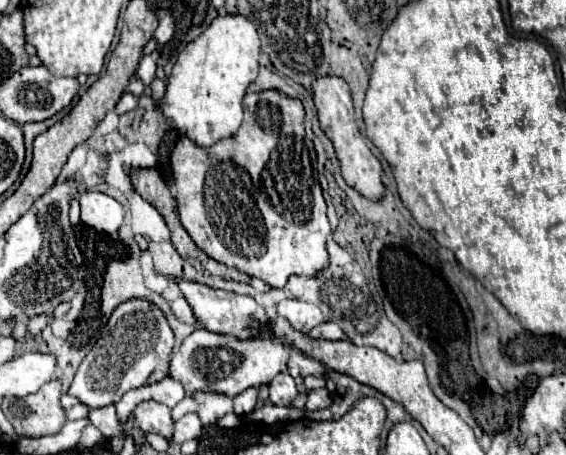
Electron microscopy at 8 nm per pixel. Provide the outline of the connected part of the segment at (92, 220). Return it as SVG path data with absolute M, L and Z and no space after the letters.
M84 191L78 195L82 209L82 223L102 235L112 235L124 221L124 209L112 197L98 191Z

